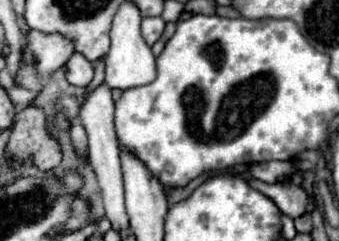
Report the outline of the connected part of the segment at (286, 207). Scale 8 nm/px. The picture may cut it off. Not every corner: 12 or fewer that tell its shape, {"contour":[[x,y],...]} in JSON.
{"contour":[[292,181],[248,183],[292,219],[308,211],[308,193]]}

